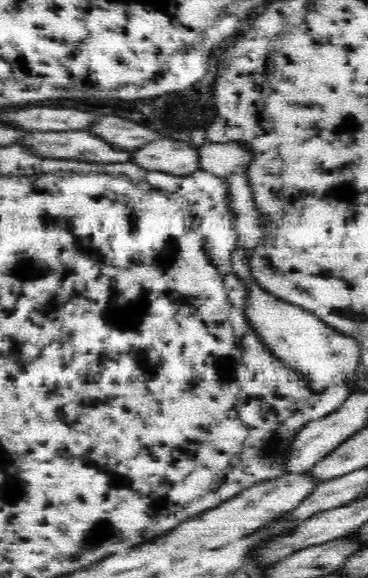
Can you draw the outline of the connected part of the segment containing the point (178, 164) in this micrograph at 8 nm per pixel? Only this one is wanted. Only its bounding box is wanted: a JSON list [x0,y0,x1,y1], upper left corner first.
[133,140,200,174]

